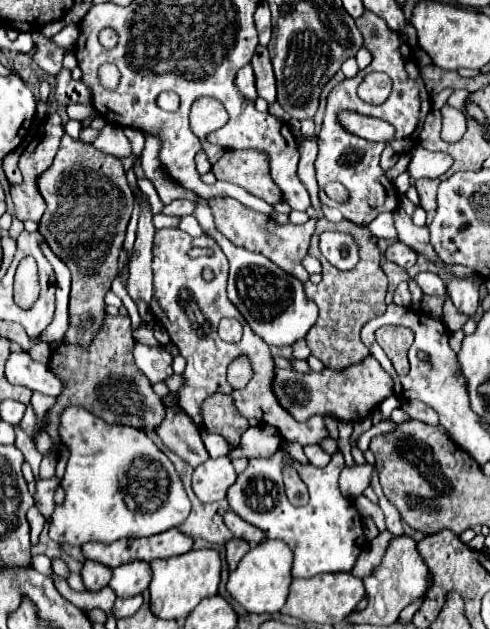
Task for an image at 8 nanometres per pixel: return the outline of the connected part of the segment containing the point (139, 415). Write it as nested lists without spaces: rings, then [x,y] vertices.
[[[105,315],[105,323],[101,325],[101,331],[93,337],[93,343],[88,348],[79,345],[65,343],[61,347],[55,347],[49,359],[51,373],[65,383],[65,391],[57,397],[55,405],[47,413],[47,427],[45,431],[53,439],[53,423],[57,423],[57,413],[61,413],[69,405],[79,405],[83,409],[89,409],[95,417],[117,423],[117,425],[129,425],[137,429],[155,429],[165,419],[165,405],[163,401],[153,393],[149,379],[141,375],[141,369],[135,365],[133,359],[133,347],[135,341],[145,343],[149,347],[157,347],[157,339],[153,337],[153,331],[147,327],[133,329],[131,335],[131,319],[129,315]]]

